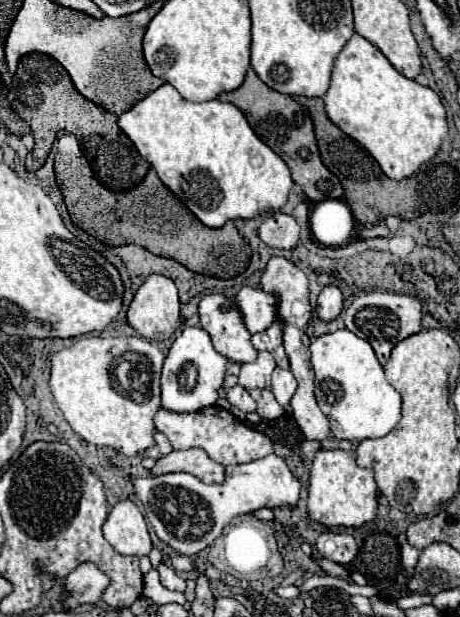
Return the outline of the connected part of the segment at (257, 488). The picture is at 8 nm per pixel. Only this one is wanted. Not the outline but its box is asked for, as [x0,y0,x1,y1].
[129,454,301,556]

